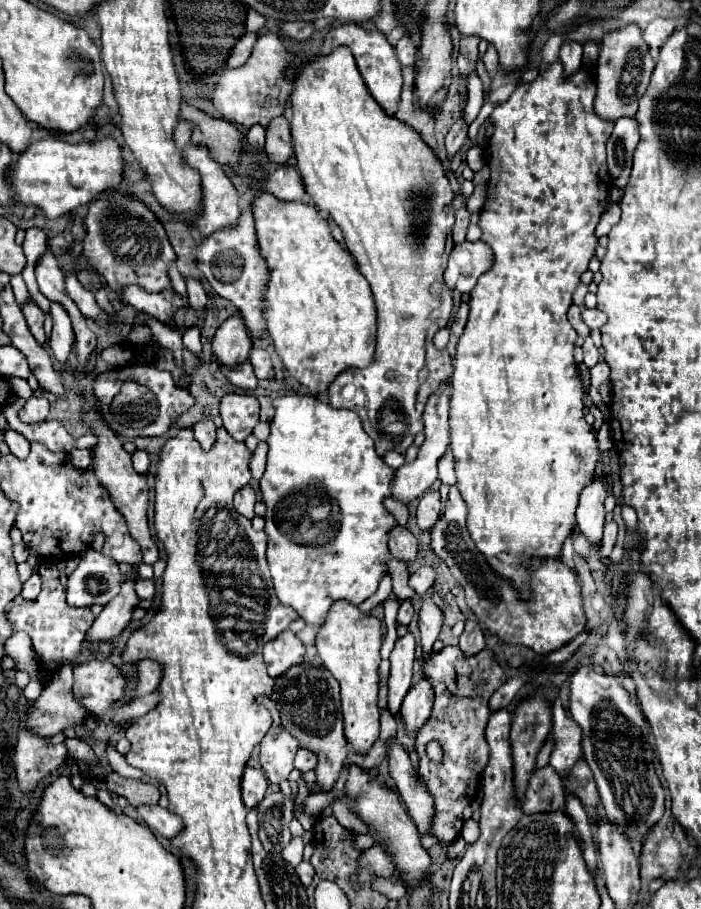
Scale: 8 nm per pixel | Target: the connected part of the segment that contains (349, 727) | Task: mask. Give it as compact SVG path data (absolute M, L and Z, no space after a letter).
M338 602L330 610L330 616L320 626L316 648L322 658L322 664L332 672L332 676L340 682L340 696L342 696L342 714L344 714L344 736L348 744L354 748L356 754L366 754L370 746L378 740L380 734L380 712L376 706L378 700L378 668L380 668L380 646L382 646L382 624L370 614L362 614L354 604Z

